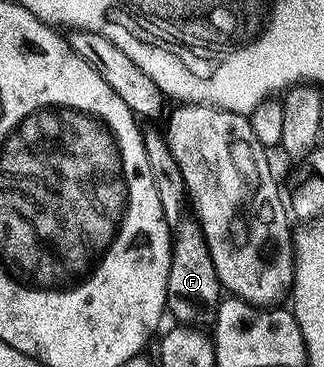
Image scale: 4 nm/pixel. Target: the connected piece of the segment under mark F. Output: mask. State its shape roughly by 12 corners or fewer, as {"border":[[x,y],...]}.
{"border":[[197,218],[173,232],[167,310],[192,323],[222,297]]}

